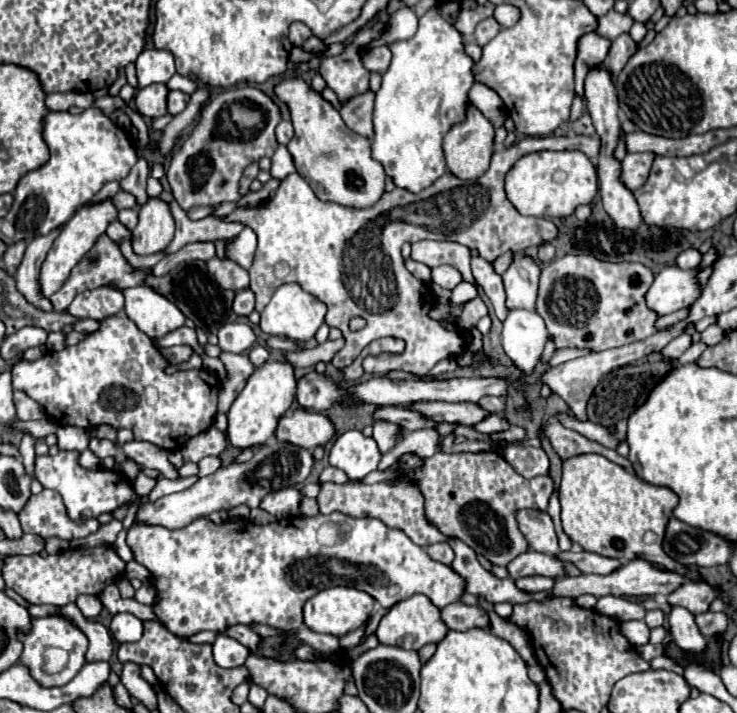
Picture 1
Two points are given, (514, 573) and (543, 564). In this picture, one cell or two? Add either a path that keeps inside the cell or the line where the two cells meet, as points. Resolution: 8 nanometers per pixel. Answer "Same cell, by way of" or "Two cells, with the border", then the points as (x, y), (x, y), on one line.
Same cell, by way of (524, 559)

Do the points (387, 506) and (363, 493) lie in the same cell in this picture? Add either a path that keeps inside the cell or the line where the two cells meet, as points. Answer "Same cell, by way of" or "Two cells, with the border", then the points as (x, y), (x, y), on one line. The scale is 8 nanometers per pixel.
Same cell, by way of (372, 507)

